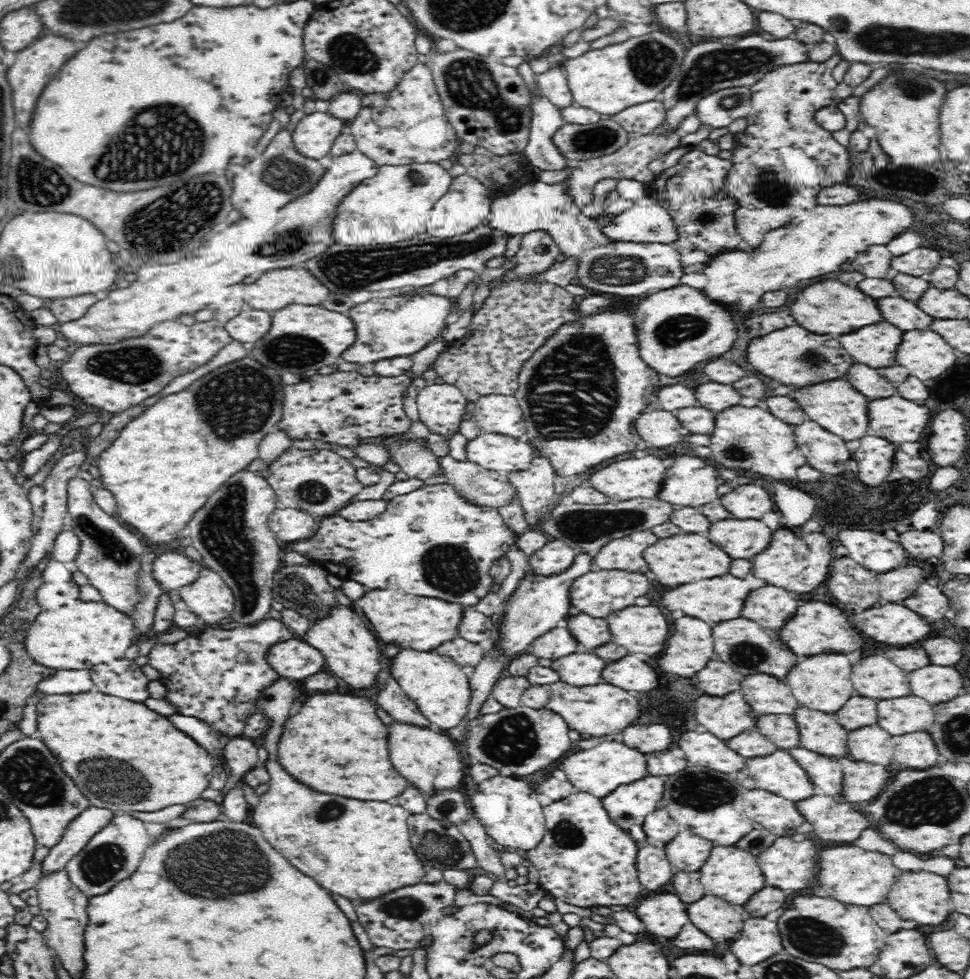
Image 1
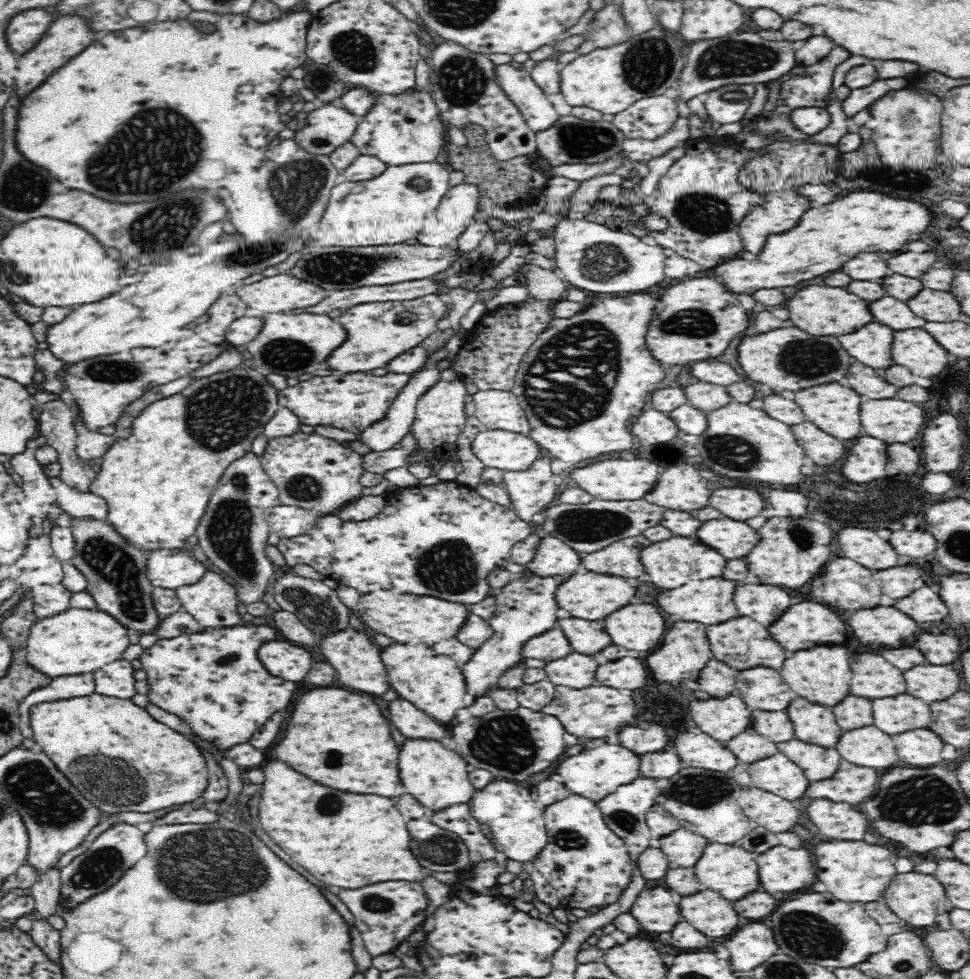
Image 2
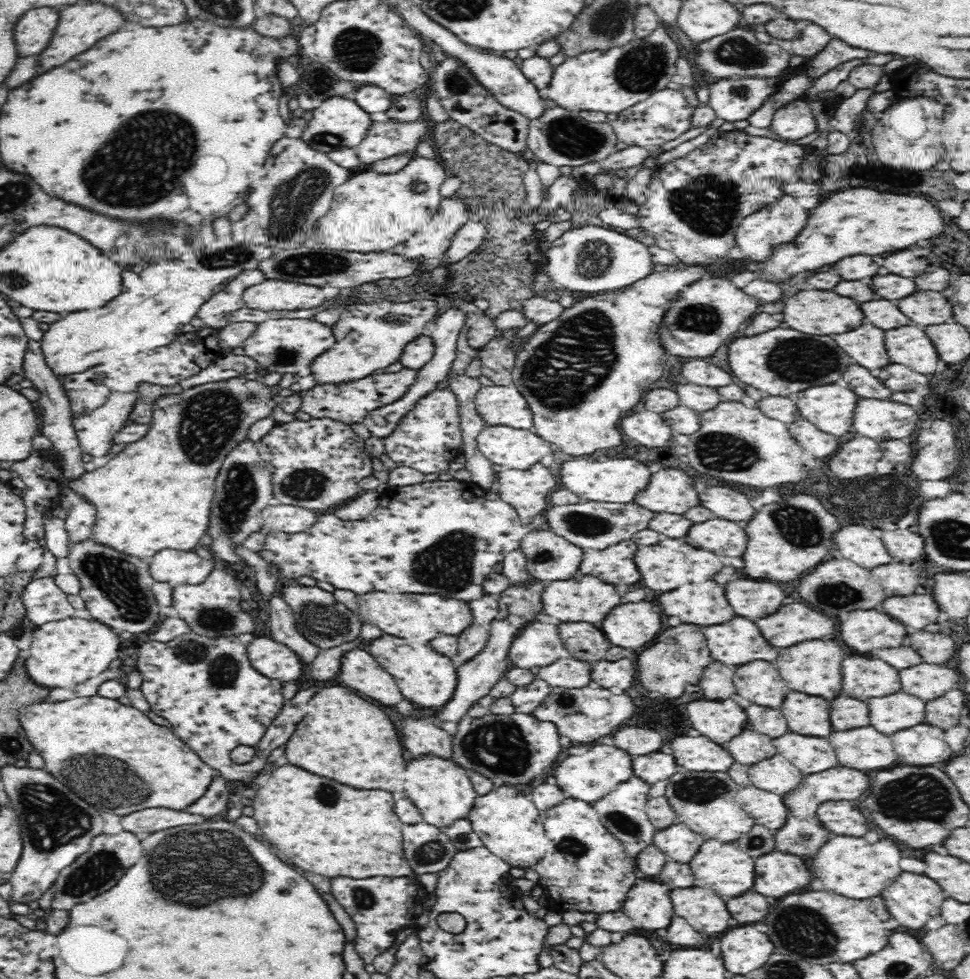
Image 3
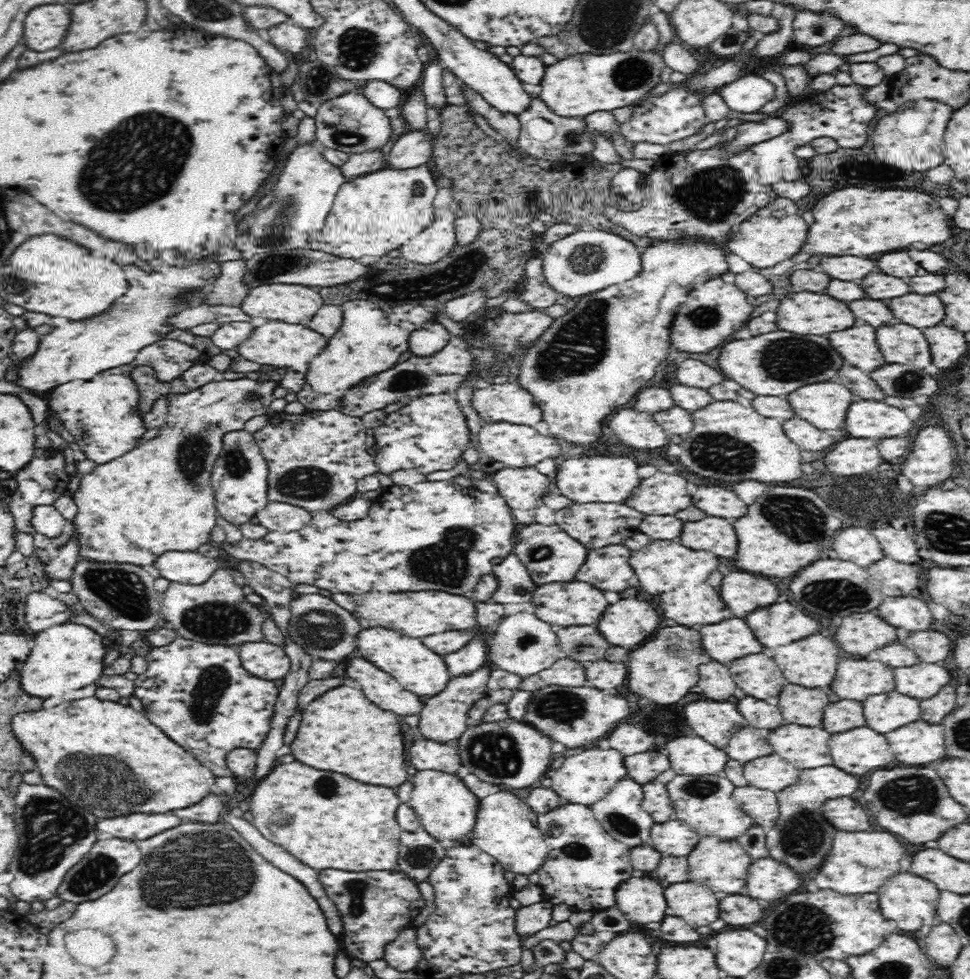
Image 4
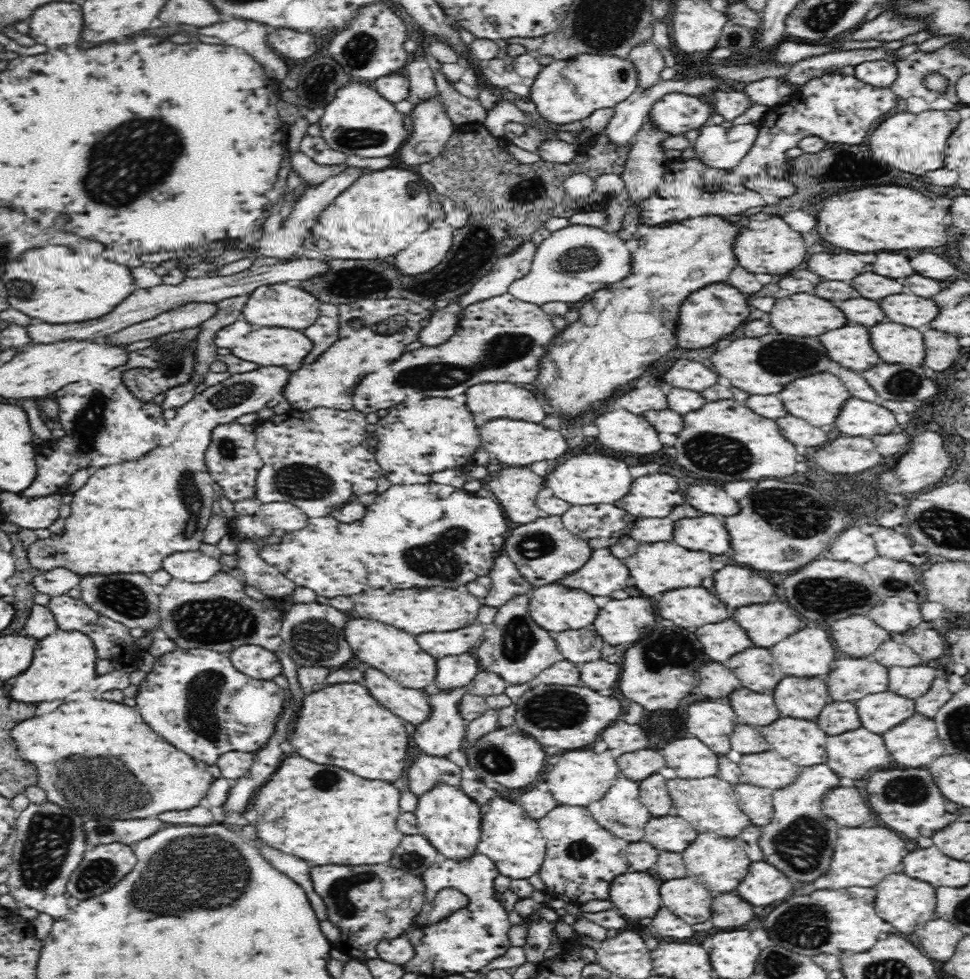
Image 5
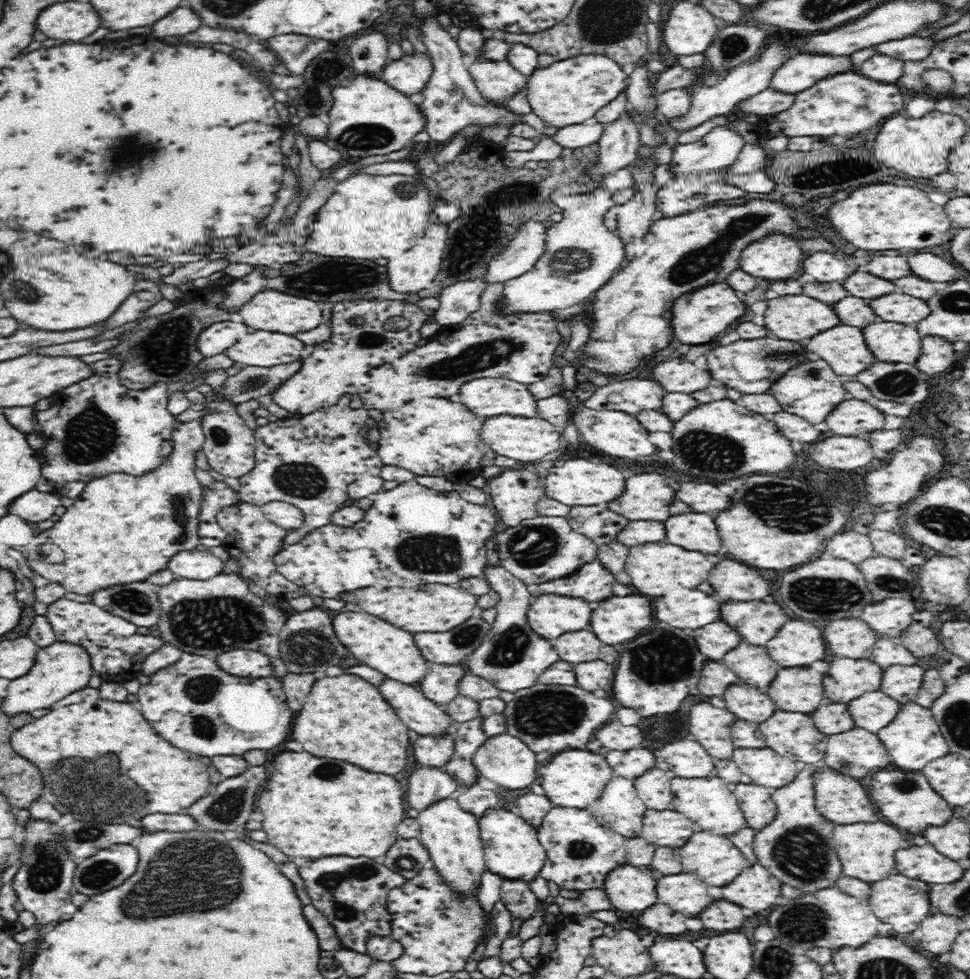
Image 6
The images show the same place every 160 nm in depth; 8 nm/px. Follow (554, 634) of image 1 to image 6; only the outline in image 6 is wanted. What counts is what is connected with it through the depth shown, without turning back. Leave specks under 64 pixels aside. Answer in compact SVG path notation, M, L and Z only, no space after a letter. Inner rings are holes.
M491 564L486 568L485 578L498 593L500 602L493 609L491 629L480 646L466 659L465 665L469 672L492 681L498 689L515 693L534 685L541 674L560 658L553 643L530 627L527 612L534 596L528 592L527 585L504 567Z

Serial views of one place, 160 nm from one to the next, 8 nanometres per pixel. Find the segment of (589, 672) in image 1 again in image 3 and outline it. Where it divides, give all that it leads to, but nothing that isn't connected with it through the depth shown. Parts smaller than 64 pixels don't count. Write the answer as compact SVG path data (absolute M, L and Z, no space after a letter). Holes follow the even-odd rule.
M574 656L560 658L548 666L541 667L537 678L545 680L551 687L567 689L593 685L590 662L584 662Z

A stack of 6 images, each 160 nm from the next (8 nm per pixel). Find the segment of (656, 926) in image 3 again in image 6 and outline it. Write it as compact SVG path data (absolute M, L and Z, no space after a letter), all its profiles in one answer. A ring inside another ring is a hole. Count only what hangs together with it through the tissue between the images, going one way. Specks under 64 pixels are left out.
M622 866L605 882L606 894L616 910L644 912L658 902L656 878L646 866Z

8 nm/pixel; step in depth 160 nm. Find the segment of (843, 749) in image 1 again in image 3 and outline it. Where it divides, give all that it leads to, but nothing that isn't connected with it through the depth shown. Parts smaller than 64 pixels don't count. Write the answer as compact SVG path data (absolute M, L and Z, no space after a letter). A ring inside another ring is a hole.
M791 691L780 706L789 726L789 732L806 737L828 738L835 730L830 724L830 704L822 698Z

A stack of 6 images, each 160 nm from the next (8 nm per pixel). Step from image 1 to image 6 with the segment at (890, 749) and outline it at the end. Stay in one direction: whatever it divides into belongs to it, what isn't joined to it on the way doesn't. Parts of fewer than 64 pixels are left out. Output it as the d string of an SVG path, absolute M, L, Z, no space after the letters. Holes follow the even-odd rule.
M852 728L846 734L828 736L821 764L850 778L866 778L870 772L874 772L870 768L884 768L892 762L888 750L876 734L862 728Z

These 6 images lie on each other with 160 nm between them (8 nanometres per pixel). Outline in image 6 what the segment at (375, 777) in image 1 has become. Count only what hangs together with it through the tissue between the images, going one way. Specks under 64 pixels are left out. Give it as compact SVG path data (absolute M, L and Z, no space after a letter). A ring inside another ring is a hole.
M328 676L318 680L306 696L304 706L296 712L292 740L302 744L304 752L316 758L332 758L354 764L374 774L400 774L408 764L409 728L382 700L372 684L358 676Z

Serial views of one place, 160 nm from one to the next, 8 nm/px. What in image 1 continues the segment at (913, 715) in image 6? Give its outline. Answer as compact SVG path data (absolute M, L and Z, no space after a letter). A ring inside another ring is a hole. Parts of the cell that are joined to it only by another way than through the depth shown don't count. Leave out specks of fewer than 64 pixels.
M914 732L906 736L898 736L896 750L894 750L894 762L904 768L926 770L936 764L938 752L932 742L932 738L926 732Z

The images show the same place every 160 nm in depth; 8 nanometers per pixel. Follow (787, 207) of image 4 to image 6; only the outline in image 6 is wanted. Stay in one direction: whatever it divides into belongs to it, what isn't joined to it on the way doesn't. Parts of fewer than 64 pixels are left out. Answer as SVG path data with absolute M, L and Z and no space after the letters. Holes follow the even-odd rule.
M774 231L749 242L742 249L740 268L748 274L764 279L784 280L800 268L801 241L786 233Z

